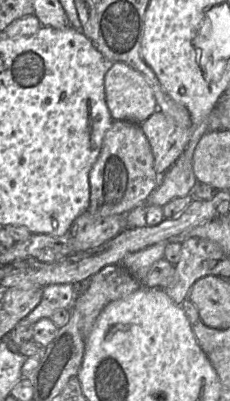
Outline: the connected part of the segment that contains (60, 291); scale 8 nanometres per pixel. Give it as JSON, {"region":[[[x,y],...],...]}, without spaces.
{"region":[[[51,284],[43,288],[40,303],[28,314],[26,319],[32,325],[42,318],[51,318],[60,308],[70,309],[77,297],[76,285]]]}

